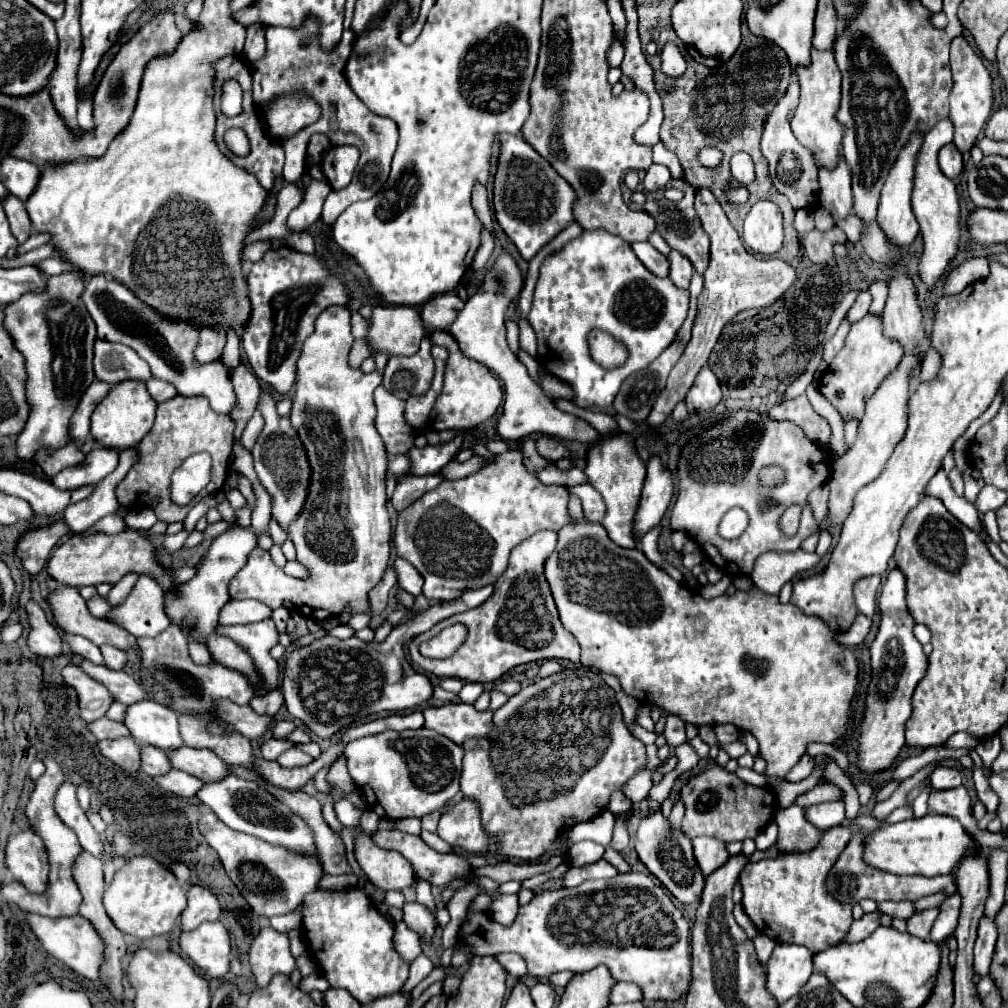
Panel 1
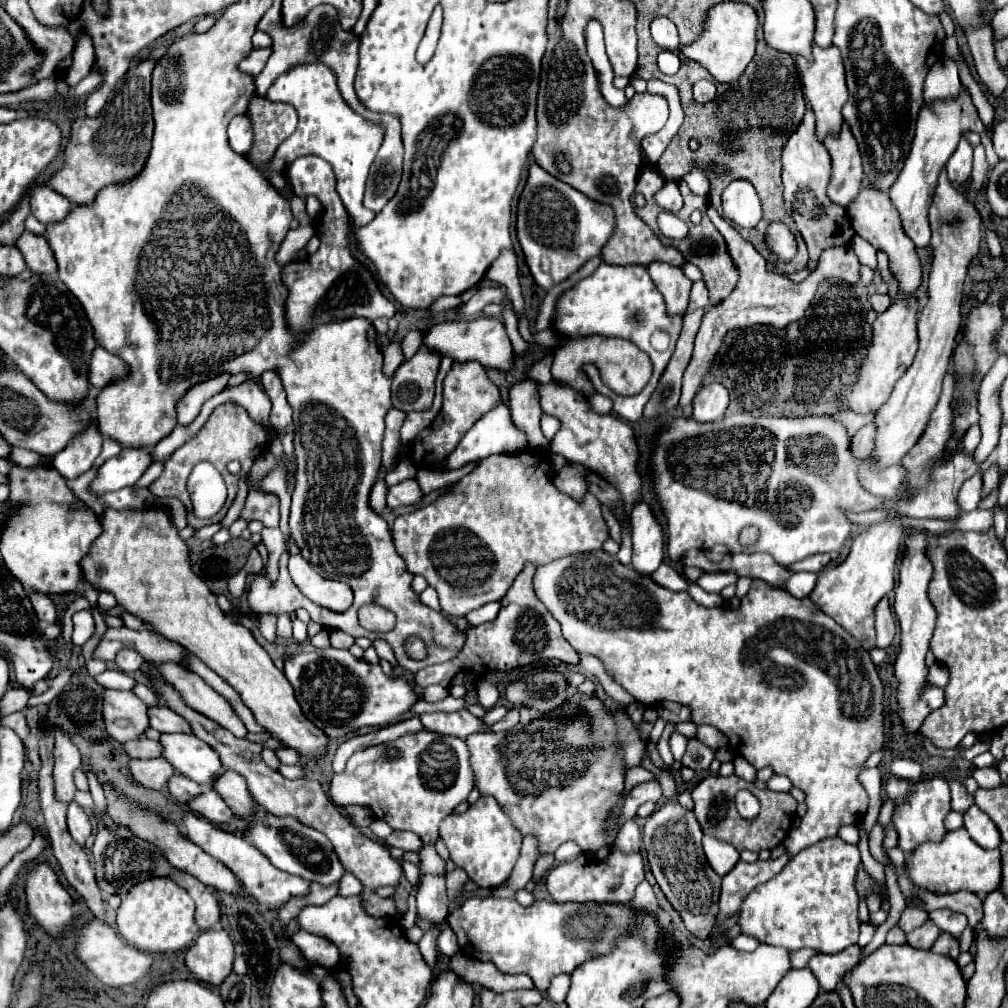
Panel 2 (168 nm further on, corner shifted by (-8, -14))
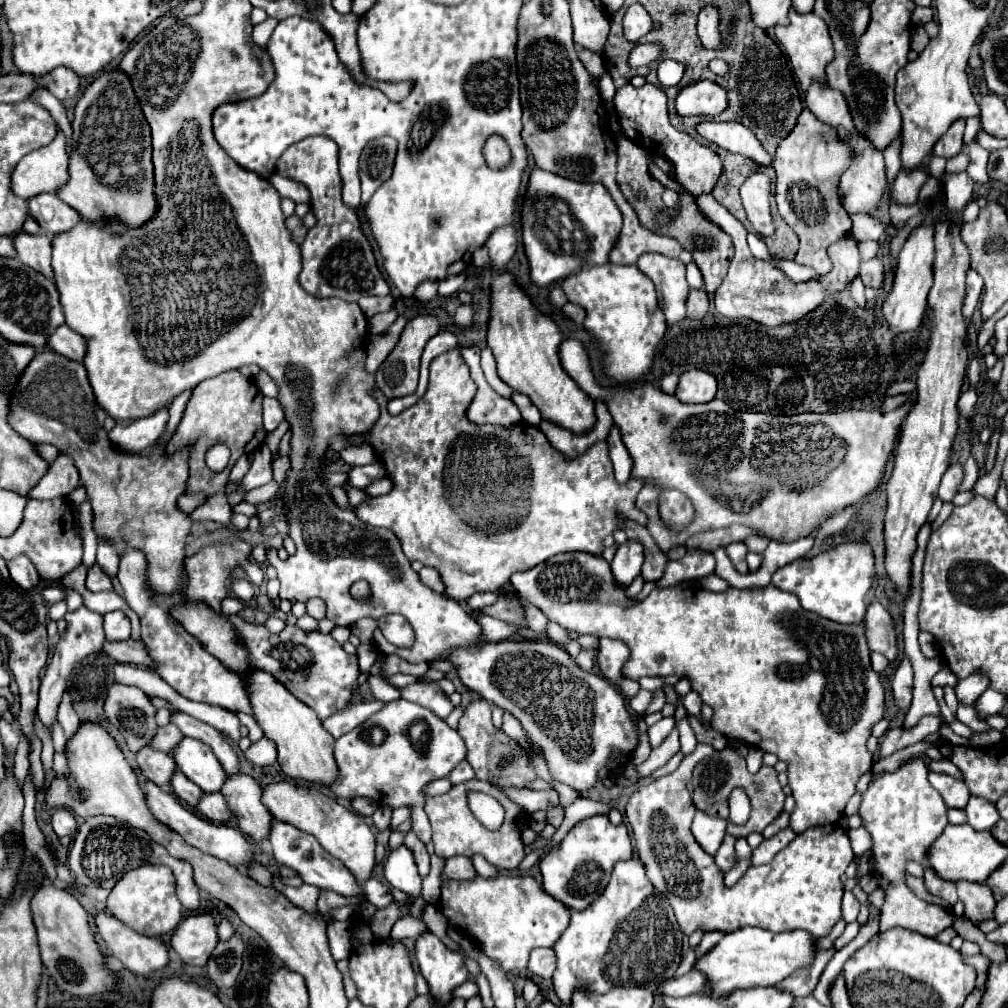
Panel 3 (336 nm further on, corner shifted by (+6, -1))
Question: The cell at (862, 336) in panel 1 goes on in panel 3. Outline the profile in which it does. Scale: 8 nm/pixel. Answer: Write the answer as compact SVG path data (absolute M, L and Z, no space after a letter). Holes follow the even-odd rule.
M916 226L906 238L900 254L892 292L888 294L882 314L896 334L912 332L920 326L926 310L926 298L932 288L932 262L934 262L934 226Z

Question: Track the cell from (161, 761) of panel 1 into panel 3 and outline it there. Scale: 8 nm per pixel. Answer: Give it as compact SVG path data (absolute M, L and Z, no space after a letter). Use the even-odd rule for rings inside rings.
M176 772L174 778L172 778L172 788L176 792L176 796L180 800L184 800L188 806L196 806L196 802L204 796L204 792L192 782L188 780L182 772Z

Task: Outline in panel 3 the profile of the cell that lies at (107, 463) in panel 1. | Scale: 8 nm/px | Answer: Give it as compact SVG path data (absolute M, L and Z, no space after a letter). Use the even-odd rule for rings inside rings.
M164 406L164 410L158 410L156 414L152 414L152 418L118 422L108 432L108 436L118 450L140 454L140 452L152 448L160 440L160 436L166 432L168 418L170 418L168 406Z

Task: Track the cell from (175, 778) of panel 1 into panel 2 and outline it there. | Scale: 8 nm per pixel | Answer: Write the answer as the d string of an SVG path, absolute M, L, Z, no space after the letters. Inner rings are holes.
M212 789L194 797L194 799L190 799L186 805L188 805L190 811L200 813L202 817L206 817L212 823L228 823L230 817L234 815L230 811L230 807L224 803L224 799Z

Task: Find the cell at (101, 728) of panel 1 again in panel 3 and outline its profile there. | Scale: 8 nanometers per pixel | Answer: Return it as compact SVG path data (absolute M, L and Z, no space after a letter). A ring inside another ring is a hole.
M168 724L168 726L158 728L156 736L150 742L150 748L160 750L160 752L166 752L166 754L172 754L174 748L180 744L182 738L184 738L184 734L180 734L178 726L176 724Z

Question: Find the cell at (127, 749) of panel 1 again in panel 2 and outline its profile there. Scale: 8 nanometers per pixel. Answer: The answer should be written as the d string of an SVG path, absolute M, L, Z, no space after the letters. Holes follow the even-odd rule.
M158 757L158 759L130 759L128 761L130 775L136 783L148 787L148 789L164 789L168 777L174 773L174 767Z

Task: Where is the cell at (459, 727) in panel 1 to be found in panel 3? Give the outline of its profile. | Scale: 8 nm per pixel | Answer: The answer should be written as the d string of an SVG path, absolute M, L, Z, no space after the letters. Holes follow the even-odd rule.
M414 682L410 686L404 686L400 692L402 692L404 700L416 702L416 704L428 708L440 718L446 718L454 710L452 702L448 700L448 696L442 692L442 688L436 682L426 682L426 684Z

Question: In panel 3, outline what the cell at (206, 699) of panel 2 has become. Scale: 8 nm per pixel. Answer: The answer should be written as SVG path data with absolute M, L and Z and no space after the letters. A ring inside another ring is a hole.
M104 640L102 652L108 654L110 658L118 660L118 662L128 662L128 664L136 664L142 668L148 668L148 654L146 648L142 644L142 640L124 640L124 642L108 642Z

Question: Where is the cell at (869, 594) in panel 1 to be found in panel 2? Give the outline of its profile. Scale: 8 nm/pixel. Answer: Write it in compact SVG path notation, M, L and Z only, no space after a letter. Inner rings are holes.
M884 597L878 603L878 607L874 609L874 615L876 615L876 647L888 649L896 635L896 619L890 611L888 597Z

